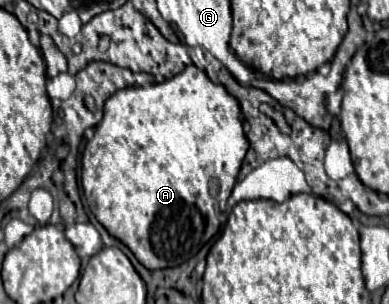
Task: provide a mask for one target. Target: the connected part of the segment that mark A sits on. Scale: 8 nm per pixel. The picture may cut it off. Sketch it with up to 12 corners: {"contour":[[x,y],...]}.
{"contour":[[205,70],[117,90],[85,144],[103,228],[193,258],[249,150]]}

